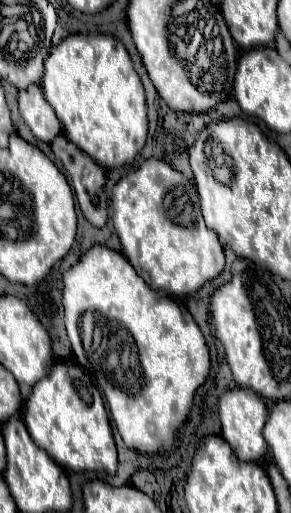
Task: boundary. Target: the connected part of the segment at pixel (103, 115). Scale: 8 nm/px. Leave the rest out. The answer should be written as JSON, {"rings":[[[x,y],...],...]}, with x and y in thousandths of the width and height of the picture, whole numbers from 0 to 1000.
{"rings":[[[234,68],[179,92],[151,123],[144,173],[213,236],[227,267],[344,326],[440,322],[488,294],[509,259],[488,162],[440,99],[385,68]]]}

